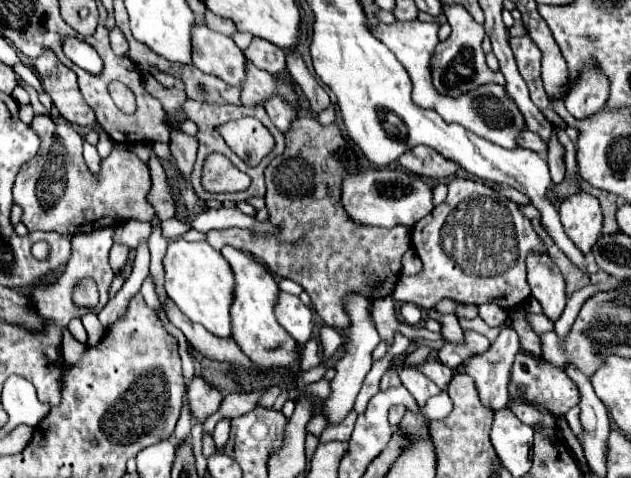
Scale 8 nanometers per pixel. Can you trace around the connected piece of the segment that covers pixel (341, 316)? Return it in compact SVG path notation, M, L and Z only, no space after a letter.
M296 117L296 121L292 121L286 131L284 153L276 157L272 161L272 167L266 167L264 171L268 221L280 229L276 239L286 245L270 245L270 237L254 235L248 229L226 229L226 231L208 233L206 241L216 251L220 251L224 245L246 251L256 259L260 259L274 275L296 281L310 295L312 307L320 315L320 319L326 325L344 331L348 327L348 315L340 305L342 297L348 293L360 293L370 299L380 299L390 295L400 277L402 255L410 249L410 227L406 225L396 225L390 229L362 227L362 225L352 225L352 221L344 217L344 209L340 205L340 181L346 173L356 173L356 171L358 171L356 155L340 135L336 123L332 123L330 127L320 127L320 123L312 117Z

